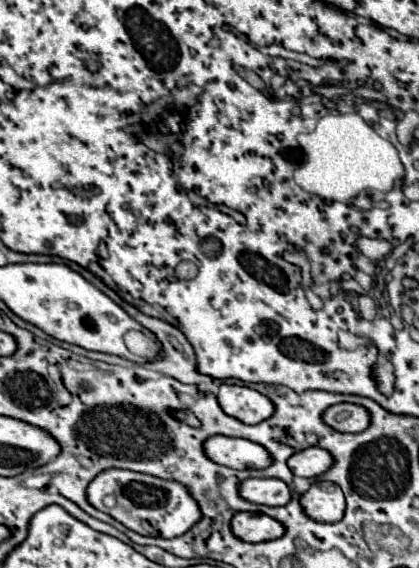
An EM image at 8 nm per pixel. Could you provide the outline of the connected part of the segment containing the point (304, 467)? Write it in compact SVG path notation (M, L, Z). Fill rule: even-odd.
M308 447L288 459L288 467L292 469L292 473L300 475L300 477L308 477L308 479L320 477L332 465L334 465L332 453L322 447Z

